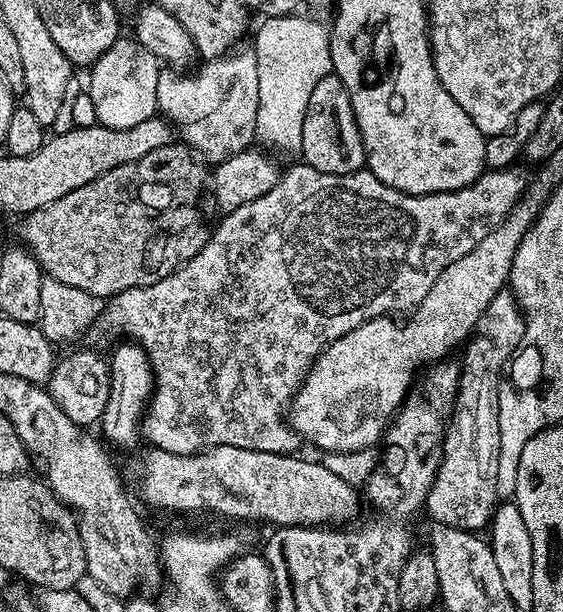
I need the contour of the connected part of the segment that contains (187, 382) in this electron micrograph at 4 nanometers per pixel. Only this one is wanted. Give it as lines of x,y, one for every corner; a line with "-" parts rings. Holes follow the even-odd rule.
297,163
290,170
283,172
279,181
274,187
264,195
260,195
258,199
252,199
248,203
244,203
240,207
229,210
225,214
226,217
218,226
214,229
214,234
205,242
201,242
198,253
195,254
190,261
183,261
173,273
167,275
167,277
160,277
156,283
151,285
137,285
131,289
125,289
122,292
115,293
109,298
108,304
110,306
106,309
106,317
110,320
110,325
114,329
119,329
120,332
126,333
125,335
129,340
142,346
142,350
148,355
148,359
152,363
154,368
154,393
150,397
150,403
146,411
146,416
144,418
144,437
146,437
151,446
155,449
164,449
166,451
172,451
173,453
196,453
212,445
232,445
234,447
244,447
245,449
255,449
256,451
268,451
269,453
288,453
291,455
297,454
299,452
298,444
300,444
300,438
293,429
290,428
289,424
284,420
284,414
287,412
290,399
294,395
295,389
302,384
303,377
306,376
306,372
310,369
310,364
314,362
315,357
326,348
330,342
337,339
337,337
343,337
348,331
352,331
358,325
363,325
366,321
370,320
371,317
384,317
390,314
405,314
407,311
414,308
418,304
420,299
424,299
424,295
428,295
428,291
432,287
432,283
436,283
436,279
444,271
446,265
450,265
456,259
460,259
472,251
472,247
476,247
476,243
480,243
484,239
484,235
491,233
494,228
507,217
507,215
514,210
515,205
518,204
522,194
526,191
526,186
528,184
528,177
518,170
518,167
511,167
508,169
492,169
489,171
483,171
481,175
475,179
471,185
466,185
463,189
457,189
456,191
448,191
447,193
425,193
424,195
416,195
413,197
410,193
401,193
396,191
392,187
388,187
384,183
380,183
380,179
376,179
376,175
372,175
368,171
359,171
357,173
343,173
341,175
336,173
321,173
316,171
311,165
305,163
-
260,241
274,241
274,245
278,245
278,241
282,241
282,251
284,251
284,243
290,245
290,253
294,251
294,257
258,257
255,250
258,249

